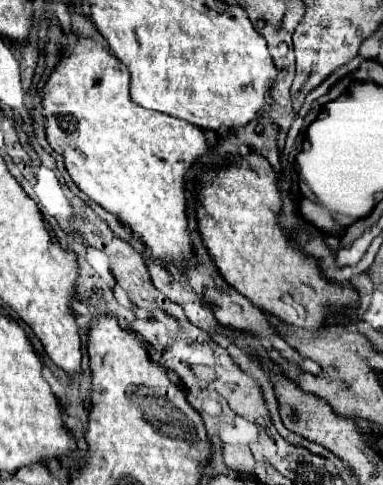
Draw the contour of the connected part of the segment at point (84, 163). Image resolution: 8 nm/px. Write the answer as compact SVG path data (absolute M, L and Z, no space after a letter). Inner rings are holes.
M74 37L62 45L60 61L50 73L42 89L42 115L44 131L50 147L64 157L64 167L72 183L102 205L108 213L116 215L132 233L140 235L146 249L154 259L162 263L188 265L192 257L190 235L186 227L186 199L184 199L184 175L194 167L196 159L206 153L206 139L200 127L184 123L184 119L172 119L160 111L140 107L130 99L130 73L124 63L112 55L90 55L90 47L102 47L100 43L84 37Z

